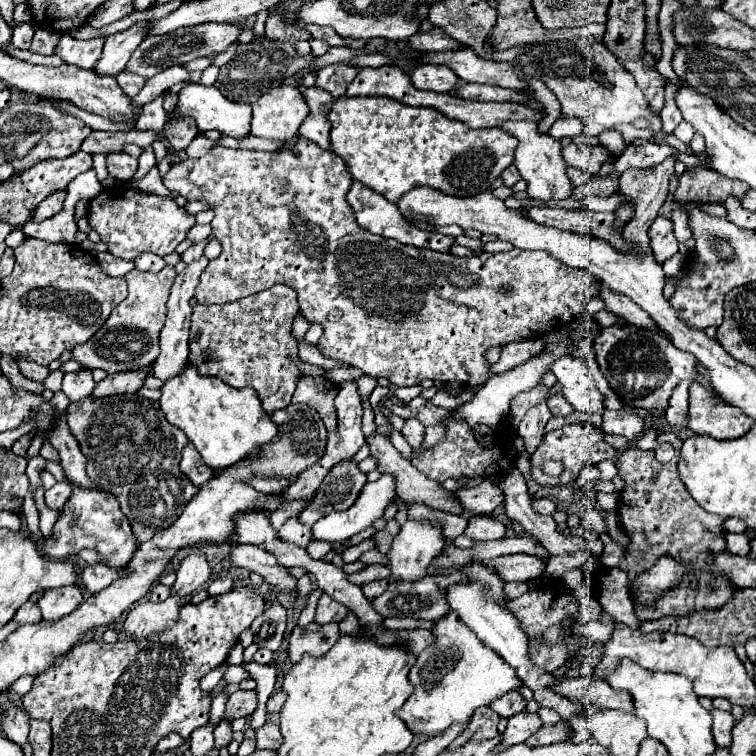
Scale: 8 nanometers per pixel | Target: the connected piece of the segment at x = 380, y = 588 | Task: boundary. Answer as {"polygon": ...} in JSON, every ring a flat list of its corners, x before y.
{"polygon":[[374,580,374,582,368,582,368,584,364,584,362,586,362,590,364,590,364,594,366,594,366,598,376,598,376,596,380,596,382,592,384,592,384,588,388,586,388,580]]}

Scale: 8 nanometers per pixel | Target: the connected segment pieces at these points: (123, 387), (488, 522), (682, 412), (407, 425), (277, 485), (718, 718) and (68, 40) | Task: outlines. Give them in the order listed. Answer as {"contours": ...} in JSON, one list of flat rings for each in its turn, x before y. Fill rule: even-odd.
{"contours":[[[130,370,130,372,106,376,92,390,92,398,106,398,106,396,116,396,116,394,134,394,144,384,144,378,146,378,146,374,142,370]],[[474,516,468,520,468,526,464,530,464,536,472,538,476,542,498,540,504,534,506,534,506,526,492,516]],[[678,384,674,388,674,394,670,398,670,406,664,414,668,424,676,430,686,428,686,412,688,412,688,386,690,384]],[[408,418,408,420,404,420,402,434,404,434,404,438,408,440,408,444,414,448,414,446,420,444,420,440,424,438,424,426,422,426,420,420,416,420,416,418]],[[252,480,252,486,258,492,280,492,280,488,288,488,288,480]],[[712,708,710,714,712,714,712,734,714,734,716,744,728,748,730,732,732,732,732,726,734,726,734,716,730,712,724,712,724,710,718,710,718,708]],[[62,34,54,54,60,56,66,64,74,64,78,68,92,70,98,64,96,60,102,58,102,44,104,44,104,38,78,40,70,34]]]}

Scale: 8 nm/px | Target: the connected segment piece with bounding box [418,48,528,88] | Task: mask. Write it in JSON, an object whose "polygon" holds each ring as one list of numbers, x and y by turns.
{"polygon":[[464,48,460,52,422,52,418,64,444,64,464,82,480,82,502,88,528,88,528,84,514,74,512,64,486,60,472,48]]}

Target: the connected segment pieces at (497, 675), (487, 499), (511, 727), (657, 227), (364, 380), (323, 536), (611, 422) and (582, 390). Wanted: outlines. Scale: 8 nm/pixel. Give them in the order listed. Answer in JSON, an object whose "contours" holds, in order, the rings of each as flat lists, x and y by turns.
{"contours":[[[448,612,432,628,436,644,426,648,410,670,414,686,412,696,398,710,404,724,418,736,434,738,454,724,470,720,472,712,480,706,490,706,492,700,516,688,516,672,496,652,484,648,454,612]],[[484,480,480,486,476,488,460,488,454,492,456,500,462,504,462,508,466,512,470,510,486,510,484,514,494,512,494,508,498,508,504,500,500,488,496,484,492,484,490,480]],[[520,712,520,714,514,714,508,718,508,726,506,730,500,734,500,750,508,748,508,746,514,746,514,744,520,744,524,742,526,738,530,738,538,728,542,726,542,720,538,714,530,714,530,712]],[[658,216,650,230,648,230,648,236,650,236,650,242,652,242,652,250,654,250,654,256,656,260,668,260,672,254,678,252,678,240,674,236,674,228,672,228,672,220,670,218,664,218,664,216]],[[360,376,360,378,356,378,354,380,354,384,356,384,356,388,358,388,358,394,360,394,360,398,366,398,366,396,370,396,372,394,372,390,376,388,376,378,372,378,372,376]],[[382,474,380,480,376,480,376,482,366,482,366,486,362,488,360,496,358,496,356,502,352,504,352,508,340,510,340,512,330,512,330,514,324,516,320,522,316,522,314,528,312,528,312,536,314,536,314,540,344,542,344,540,352,538,354,534,362,532,364,528,372,526,378,518,382,518,386,506,388,506,394,498,396,498,396,478,394,478,392,474]],[[606,410,602,416,602,430,606,434,638,438,644,432,644,420,628,410]],[[564,356,556,360,552,366,558,382,562,384,564,398,574,406,576,411,602,414,604,412,604,398,596,388,592,378,592,370,588,368,586,360]]]}

